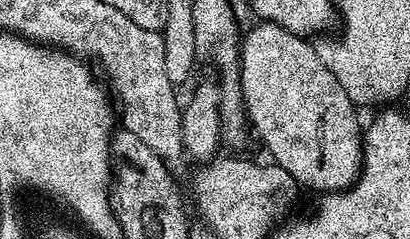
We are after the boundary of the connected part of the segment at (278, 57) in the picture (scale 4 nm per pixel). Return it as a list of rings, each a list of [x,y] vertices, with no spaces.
[[[261,20],[256,24],[258,26],[254,30],[249,30],[246,34],[244,31],[243,37],[239,42],[241,47],[241,61],[239,63],[241,72],[241,98],[245,101],[245,117],[248,125],[251,127],[252,133],[254,130],[261,137],[262,144],[269,149],[269,154],[273,157],[270,159],[276,165],[283,167],[293,177],[294,183],[300,184],[302,187],[304,187],[303,185],[310,186],[313,190],[321,190],[320,192],[348,190],[360,176],[361,163],[363,161],[363,122],[357,119],[357,113],[359,113],[358,107],[348,99],[342,85],[331,74],[331,69],[327,68],[327,64],[320,59],[320,56],[317,54],[317,47],[312,41],[306,40],[302,35],[292,34],[287,28],[283,28],[274,22]]]

